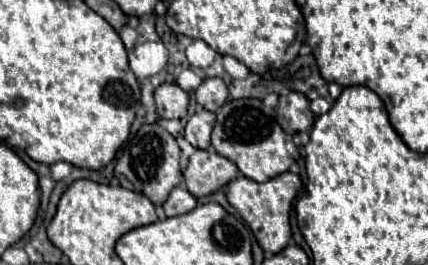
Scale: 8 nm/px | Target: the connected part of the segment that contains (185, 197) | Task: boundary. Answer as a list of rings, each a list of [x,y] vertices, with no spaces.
[[[175,187],[169,199],[163,203],[163,209],[167,217],[175,217],[175,215],[189,213],[191,209],[195,209],[195,205],[197,205],[197,199],[185,187]]]

